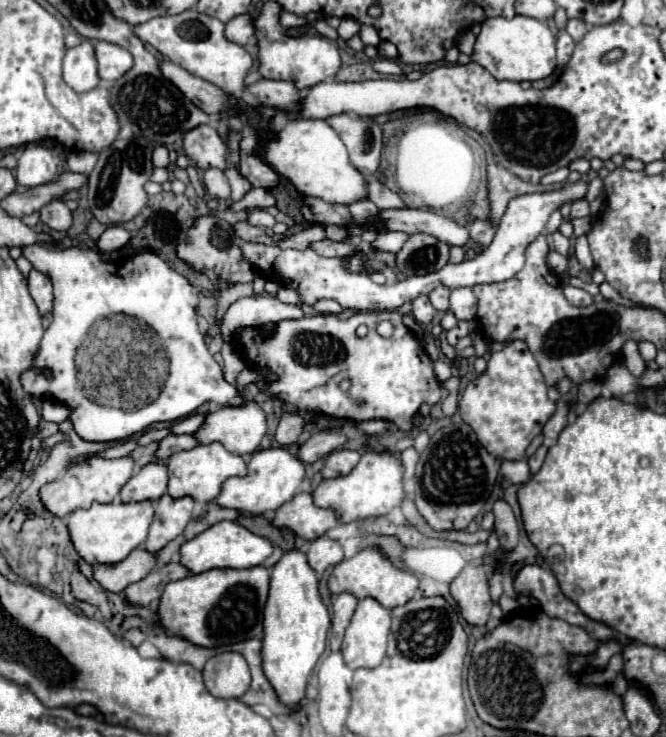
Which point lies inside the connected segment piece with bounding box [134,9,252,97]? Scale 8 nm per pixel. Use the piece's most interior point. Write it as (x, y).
(195, 41)

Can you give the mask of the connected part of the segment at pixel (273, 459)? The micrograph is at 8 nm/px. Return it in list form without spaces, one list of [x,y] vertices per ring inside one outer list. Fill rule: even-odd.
[[[282,447],[262,449],[252,455],[246,477],[230,477],[228,481],[224,481],[220,497],[216,497],[214,503],[226,509],[244,511],[248,515],[262,515],[264,511],[276,511],[280,505],[290,501],[298,493],[302,481],[304,481],[304,463],[298,461],[298,457],[294,457]]]

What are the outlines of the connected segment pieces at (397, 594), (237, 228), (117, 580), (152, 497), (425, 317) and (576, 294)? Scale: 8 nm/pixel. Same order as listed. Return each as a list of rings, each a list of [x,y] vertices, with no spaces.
[[[364,549],[364,551],[358,551],[352,559],[344,559],[342,563],[338,563],[334,567],[334,571],[328,577],[328,591],[332,595],[352,593],[356,599],[372,597],[372,599],[380,601],[380,605],[384,605],[386,609],[406,605],[416,595],[416,589],[418,589],[416,575],[396,569],[376,549]]]
[[[238,221],[238,223],[234,225],[234,233],[236,233],[236,237],[242,239],[242,241],[254,241],[254,243],[264,243],[264,245],[272,245],[272,243],[274,243],[264,229],[252,227],[252,225],[246,223],[246,221]]]
[[[134,549],[120,563],[98,565],[94,569],[94,579],[104,589],[108,589],[112,593],[122,593],[128,585],[144,579],[152,571],[154,565],[156,565],[156,555],[152,555],[144,549]]]
[[[164,463],[144,465],[120,491],[120,501],[158,501],[166,493],[168,471]]]
[[[420,295],[420,297],[416,297],[416,301],[412,301],[412,315],[414,315],[414,319],[416,319],[418,323],[428,325],[428,323],[432,321],[434,313],[436,313],[436,311],[434,311],[428,295]]]
[[[570,285],[564,287],[564,297],[566,297],[568,303],[574,305],[574,307],[588,307],[588,305],[592,305],[592,301],[594,301],[588,291],[578,289],[578,287],[570,287]]]

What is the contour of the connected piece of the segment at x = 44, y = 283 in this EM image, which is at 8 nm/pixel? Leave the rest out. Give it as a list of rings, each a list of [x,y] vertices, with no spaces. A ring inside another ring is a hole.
[[[32,269],[30,277],[28,277],[28,289],[30,289],[30,295],[32,295],[40,315],[42,317],[50,315],[52,313],[52,283],[50,283],[50,279],[44,273]]]

